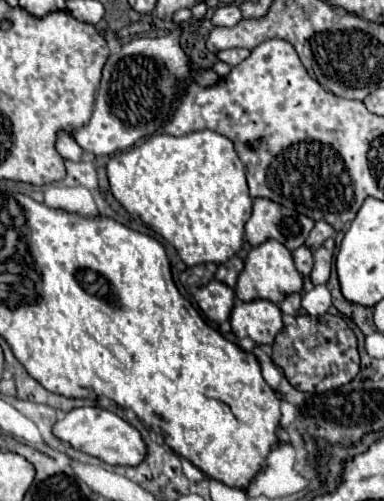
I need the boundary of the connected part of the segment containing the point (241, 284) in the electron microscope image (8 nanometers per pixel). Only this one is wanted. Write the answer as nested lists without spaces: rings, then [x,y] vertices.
[[[265,241],[265,245],[257,245],[249,251],[245,259],[245,267],[239,273],[235,295],[241,301],[253,301],[253,299],[267,299],[273,303],[281,303],[289,293],[299,293],[303,287],[301,273],[295,269],[289,249],[281,245],[279,241]]]

